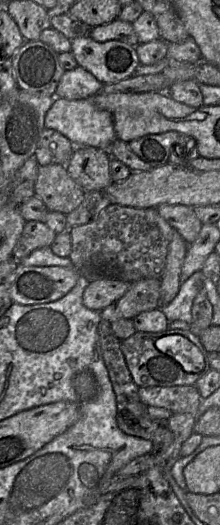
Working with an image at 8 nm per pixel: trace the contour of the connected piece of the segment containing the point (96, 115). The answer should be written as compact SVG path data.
M53 98L53 103L46 113L44 127L63 134L74 147L95 147L109 150L115 140L113 115L111 112L96 107L91 98L68 100Z

